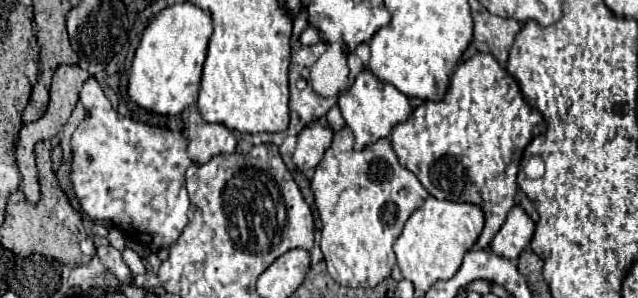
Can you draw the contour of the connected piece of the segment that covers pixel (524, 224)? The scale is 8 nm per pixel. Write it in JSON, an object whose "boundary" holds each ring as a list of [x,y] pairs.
{"boundary":[[[514,206],[508,212],[508,218],[506,218],[504,226],[494,236],[490,248],[498,256],[514,260],[530,244],[532,236],[534,236],[534,222],[532,222],[532,218],[520,206]]]}

